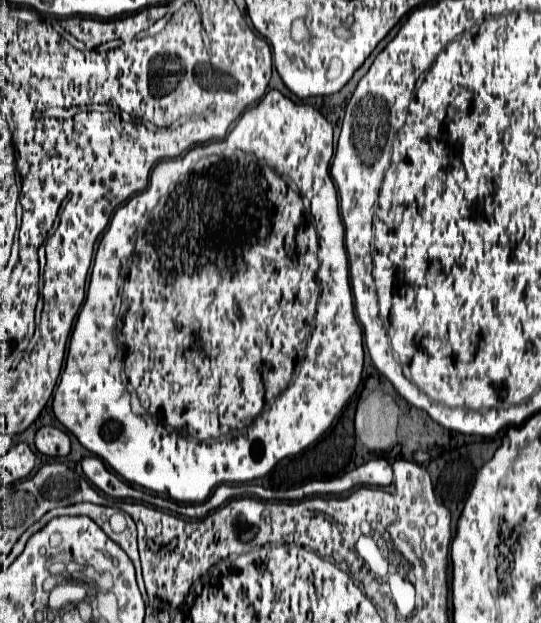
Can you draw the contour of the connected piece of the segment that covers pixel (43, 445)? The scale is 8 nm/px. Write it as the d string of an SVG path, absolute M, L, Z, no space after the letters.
M42 426L34 438L36 450L46 456L68 456L70 438L56 426Z

